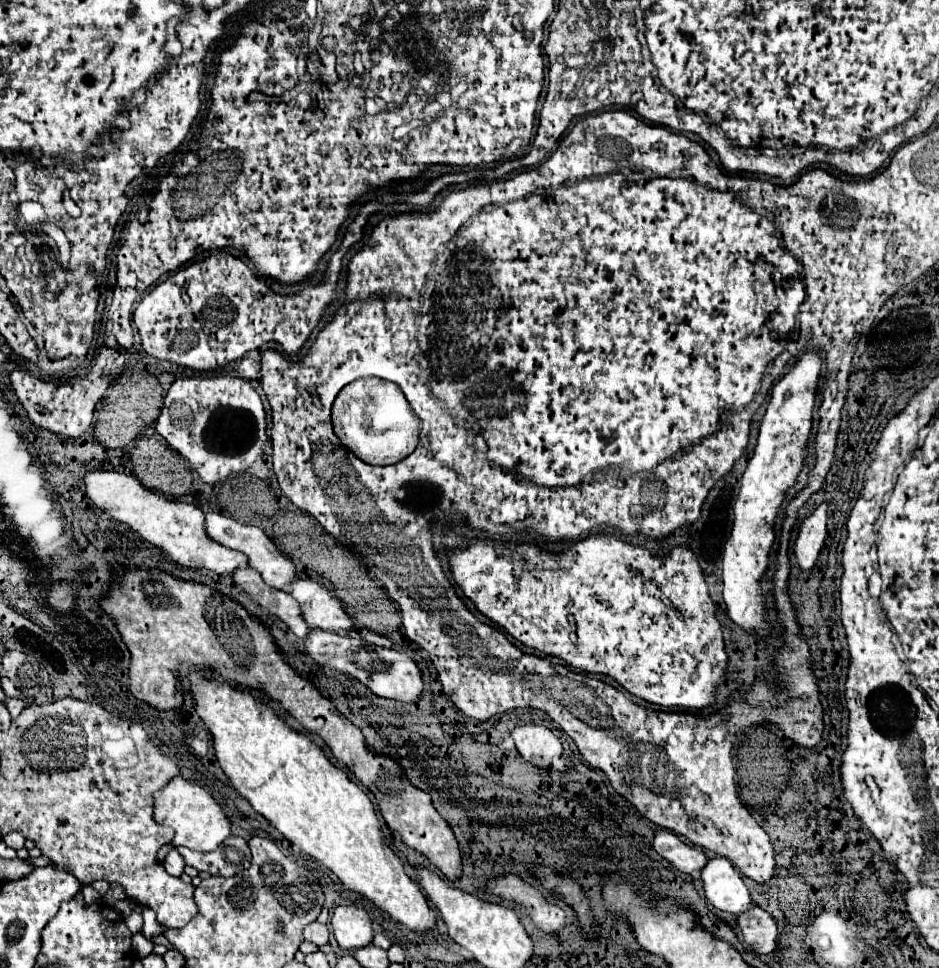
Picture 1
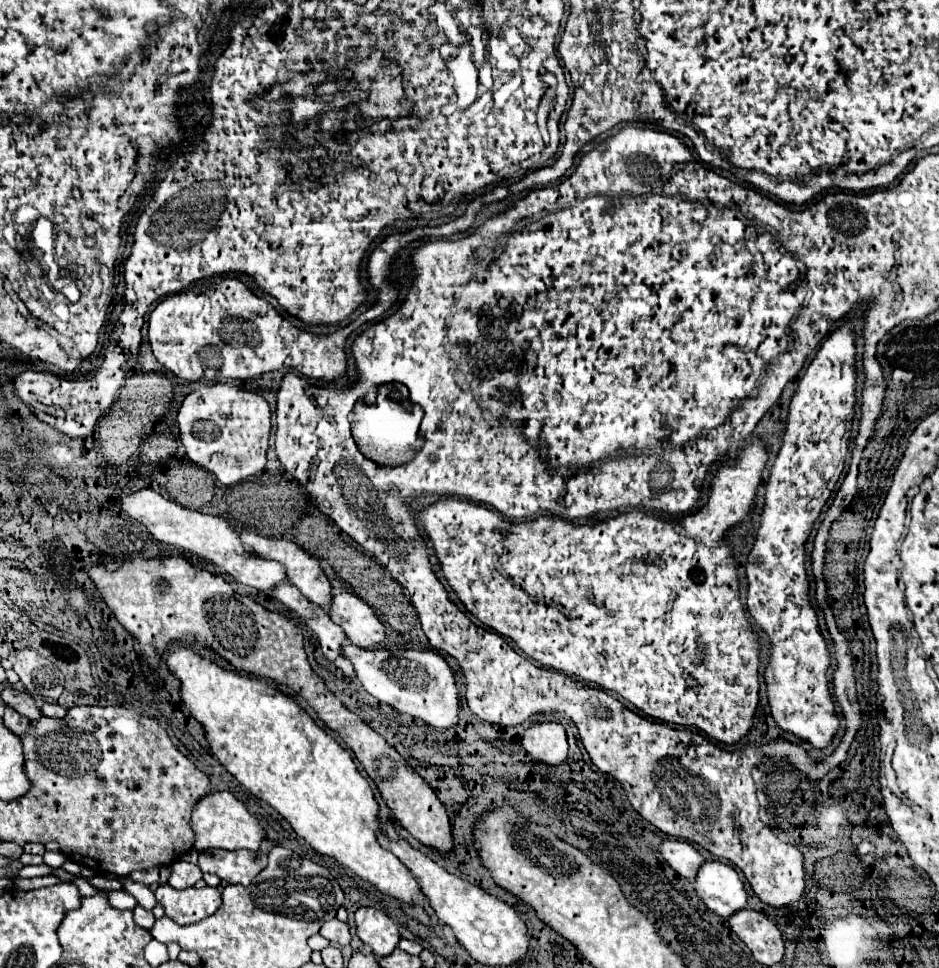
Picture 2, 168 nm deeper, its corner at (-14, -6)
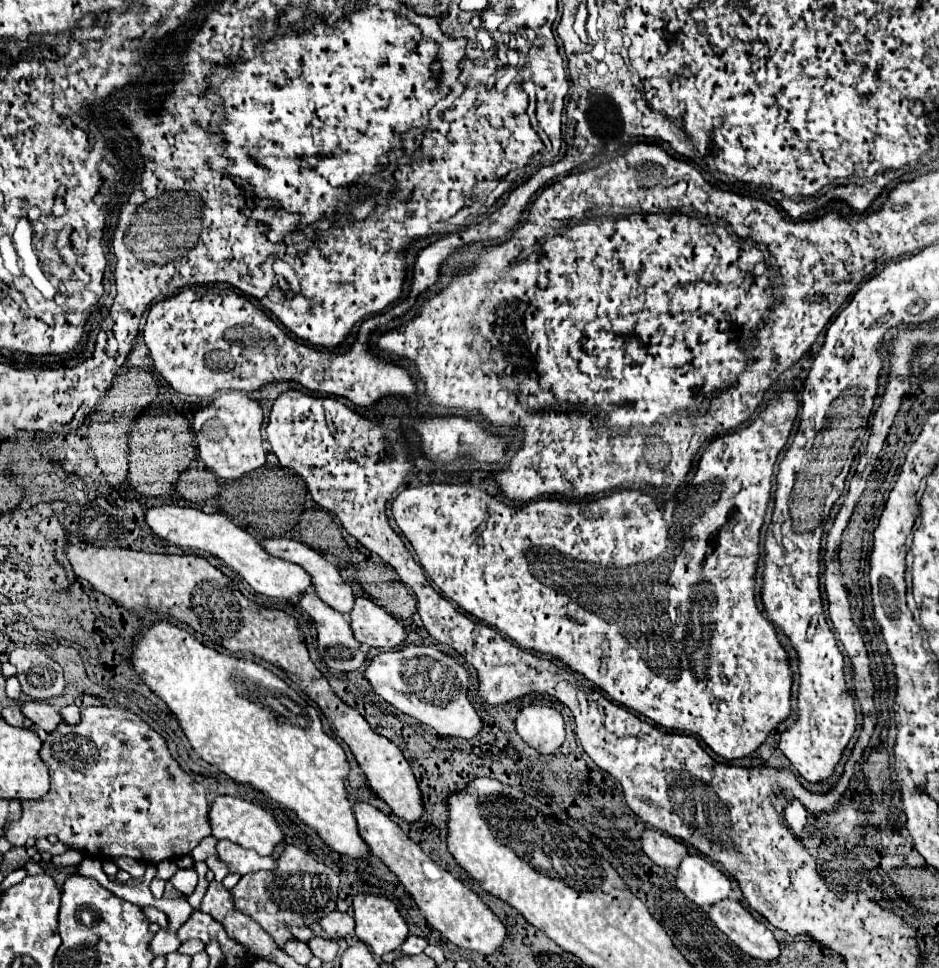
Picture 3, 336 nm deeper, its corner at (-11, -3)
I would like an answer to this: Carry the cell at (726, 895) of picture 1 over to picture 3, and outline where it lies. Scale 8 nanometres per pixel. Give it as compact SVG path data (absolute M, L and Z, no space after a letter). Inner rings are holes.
M687 855L679 867L677 887L687 899L703 907L705 911L733 895L731 879L711 861L701 855Z

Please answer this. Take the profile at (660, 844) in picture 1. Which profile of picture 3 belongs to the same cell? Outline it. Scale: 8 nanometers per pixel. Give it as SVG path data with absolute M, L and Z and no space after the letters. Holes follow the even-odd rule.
M647 829L641 837L641 845L643 845L643 851L645 855L657 863L659 867L665 867L669 871L677 871L681 861L687 857L687 847L685 843L661 833L661 831L655 831L655 829Z

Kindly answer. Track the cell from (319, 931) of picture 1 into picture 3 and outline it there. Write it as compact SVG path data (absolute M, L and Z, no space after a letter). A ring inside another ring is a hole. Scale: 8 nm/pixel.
M333 911L333 913L325 915L319 923L321 923L323 931L331 939L341 939L341 937L345 937L345 935L349 935L349 933L355 931L353 917L349 917L347 913L339 913L339 911Z

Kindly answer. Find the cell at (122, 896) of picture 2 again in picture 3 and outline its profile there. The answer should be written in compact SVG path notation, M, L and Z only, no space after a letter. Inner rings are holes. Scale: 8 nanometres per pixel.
M164 860L156 865L156 877L163 880L169 880L177 871L178 866L175 861Z

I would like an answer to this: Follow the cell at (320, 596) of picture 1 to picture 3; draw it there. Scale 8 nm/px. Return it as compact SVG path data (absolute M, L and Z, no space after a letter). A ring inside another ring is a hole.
M355 597L353 611L349 613L353 637L375 649L393 649L405 639L405 627L385 609L375 605L369 597Z

